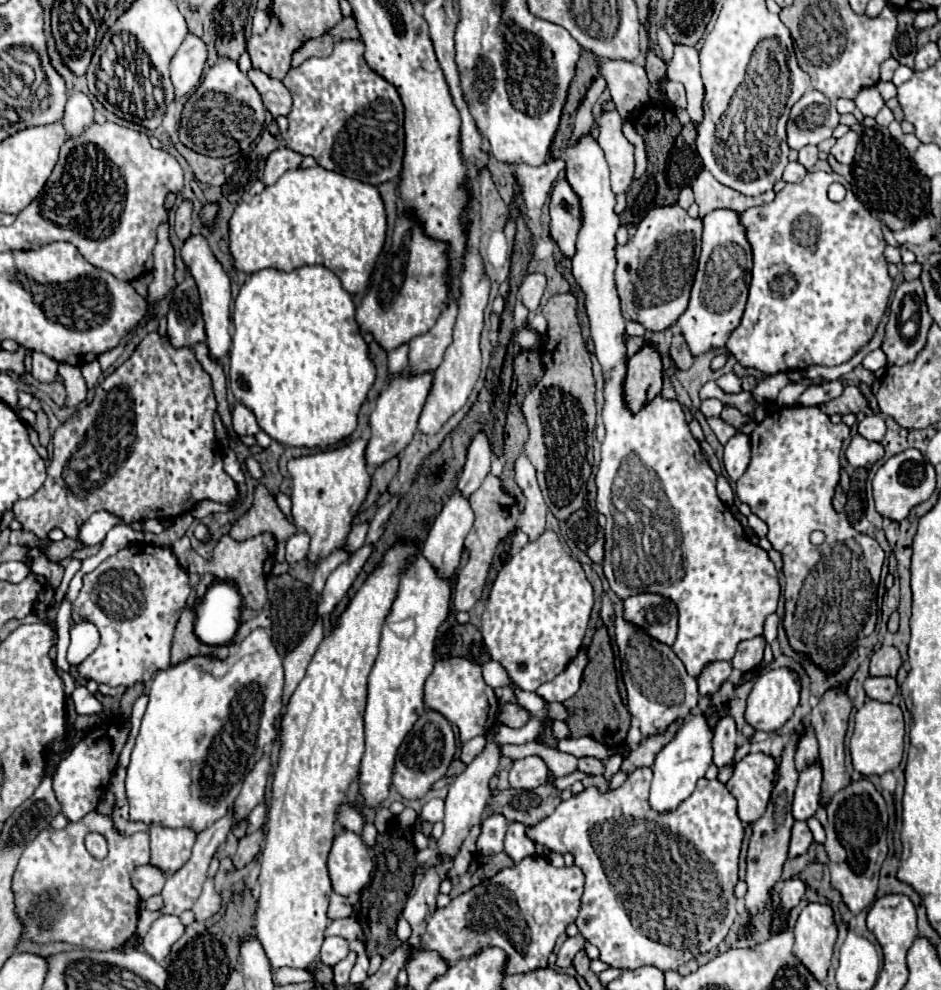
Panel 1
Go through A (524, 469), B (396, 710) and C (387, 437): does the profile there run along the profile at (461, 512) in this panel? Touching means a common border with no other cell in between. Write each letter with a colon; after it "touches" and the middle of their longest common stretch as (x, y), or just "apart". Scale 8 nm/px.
A: touches (472, 524)
B: touches (435, 569)
C: apart

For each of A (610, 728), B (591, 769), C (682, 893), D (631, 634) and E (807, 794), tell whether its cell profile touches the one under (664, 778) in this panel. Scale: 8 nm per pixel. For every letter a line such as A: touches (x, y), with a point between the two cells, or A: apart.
A: apart
B: apart
C: touches (677, 806)
D: touches (689, 716)
E: apart

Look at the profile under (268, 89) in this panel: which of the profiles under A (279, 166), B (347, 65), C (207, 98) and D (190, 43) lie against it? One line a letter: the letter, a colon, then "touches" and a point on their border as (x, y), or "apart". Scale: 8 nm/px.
A: apart
B: touches (291, 96)
C: touches (257, 91)
D: apart

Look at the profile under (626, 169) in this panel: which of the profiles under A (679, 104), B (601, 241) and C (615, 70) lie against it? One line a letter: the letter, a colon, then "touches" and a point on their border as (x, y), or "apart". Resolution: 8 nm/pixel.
A: apart
B: touches (607, 164)
C: touches (619, 114)

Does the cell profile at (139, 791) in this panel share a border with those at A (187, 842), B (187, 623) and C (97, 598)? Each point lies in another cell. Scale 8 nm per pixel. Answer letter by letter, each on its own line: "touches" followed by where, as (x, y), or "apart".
A: touches (174, 828)
B: touches (206, 655)
C: touches (160, 670)

